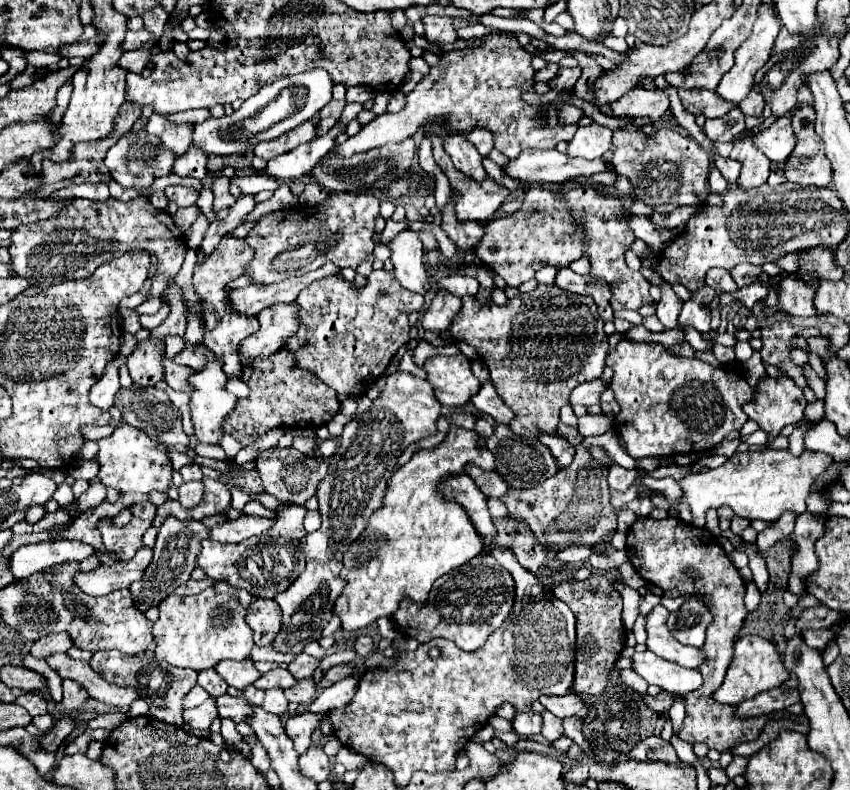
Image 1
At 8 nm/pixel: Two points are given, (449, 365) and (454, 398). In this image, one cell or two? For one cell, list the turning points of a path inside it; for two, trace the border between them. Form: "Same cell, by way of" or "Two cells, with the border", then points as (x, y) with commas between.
Same cell, by way of (456, 398)

